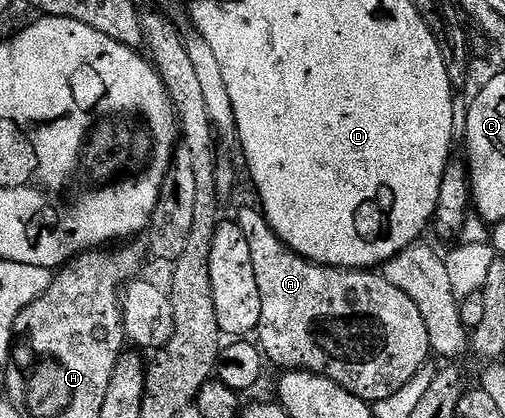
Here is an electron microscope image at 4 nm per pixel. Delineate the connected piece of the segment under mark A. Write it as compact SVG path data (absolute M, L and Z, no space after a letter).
M257 207L240 209L236 223L248 241L252 271L256 273L256 286L260 286L260 322L256 340L269 363L271 360L279 364L282 370L327 376L344 390L356 394L356 398L367 402L392 398L396 390L408 386L416 373L427 367L429 360L426 359L432 356L428 326L424 326L416 302L412 302L404 290L396 290L385 275L374 270L329 268L327 264L305 260L274 233Z

